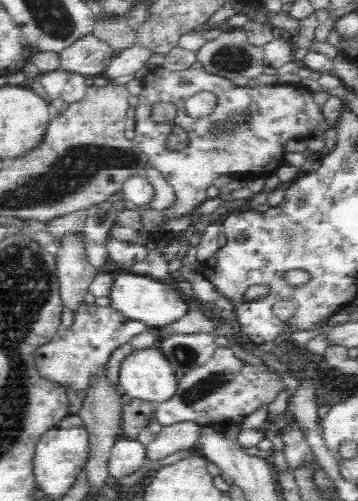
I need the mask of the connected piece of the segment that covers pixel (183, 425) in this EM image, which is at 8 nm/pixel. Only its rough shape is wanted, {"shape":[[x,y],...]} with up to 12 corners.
{"shape":[[193,421],[164,427],[147,446],[146,462],[162,461],[201,441]]}

